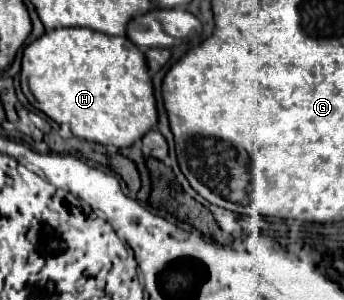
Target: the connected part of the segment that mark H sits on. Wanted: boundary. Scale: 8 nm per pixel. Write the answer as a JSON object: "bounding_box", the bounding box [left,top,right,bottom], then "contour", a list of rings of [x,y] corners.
{"bounding_box":[21,27,157,149],"contour":[[[85,27],[47,31],[25,47],[21,59],[21,83],[25,83],[23,89],[33,95],[31,103],[39,111],[49,115],[59,125],[67,123],[71,127],[71,133],[85,141],[93,141],[99,145],[115,145],[117,149],[123,149],[131,147],[157,125],[155,93],[151,77],[147,73],[145,55],[137,49],[137,45],[133,45],[127,37],[121,35],[103,35]]]}

